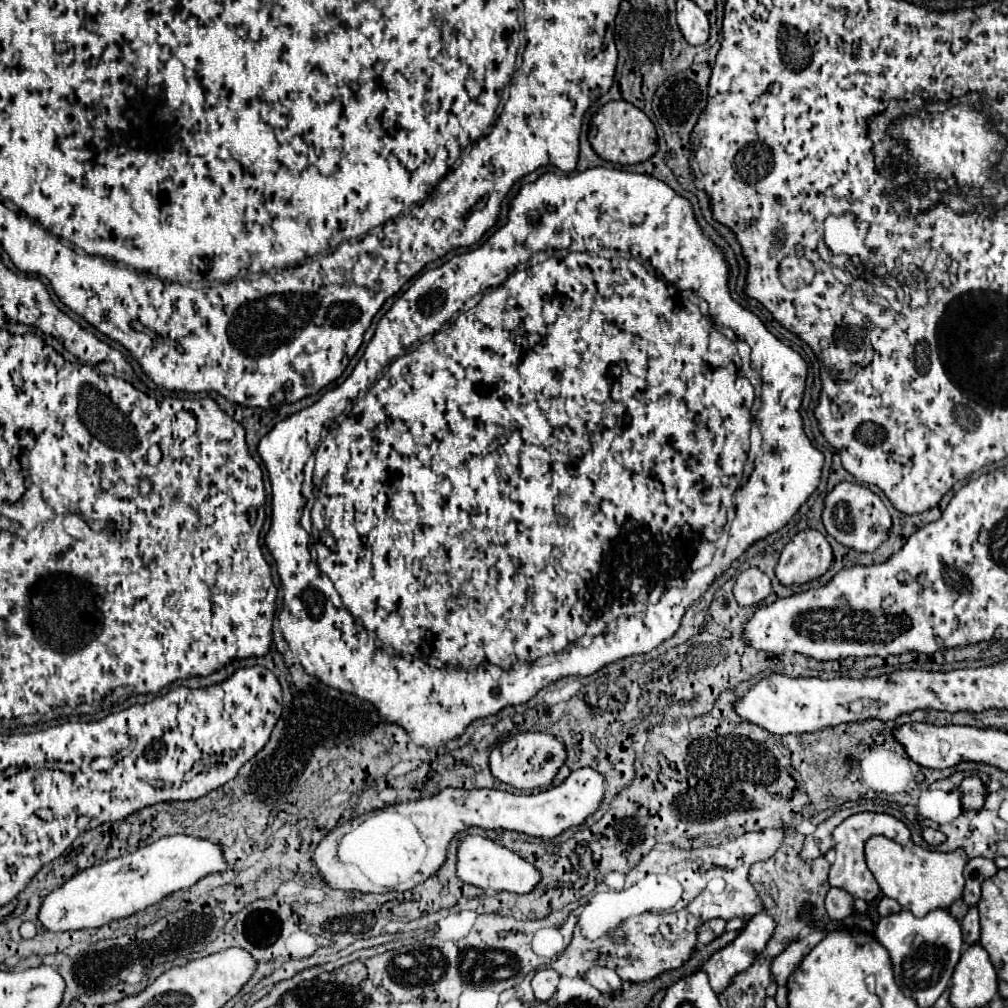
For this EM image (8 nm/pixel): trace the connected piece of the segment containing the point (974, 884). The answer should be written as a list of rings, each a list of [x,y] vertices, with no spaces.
[[[971,858],[965,866],[965,892],[963,900],[967,906],[977,906],[979,896],[981,896],[981,884],[983,880],[991,878],[997,872],[997,866],[989,858]]]

